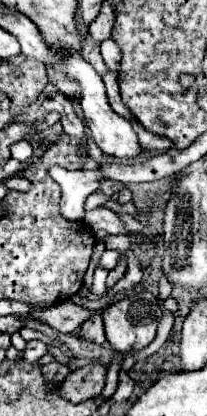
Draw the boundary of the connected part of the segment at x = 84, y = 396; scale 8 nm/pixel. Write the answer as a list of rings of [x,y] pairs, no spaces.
[[[94,360],[78,370],[74,370],[60,386],[60,394],[64,394],[66,400],[88,400],[98,398],[106,380],[106,364],[100,360]]]

